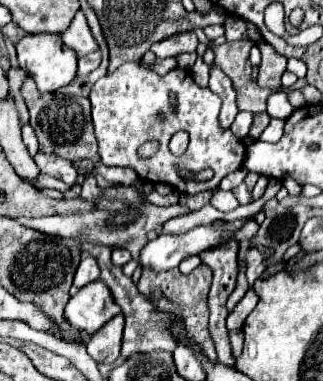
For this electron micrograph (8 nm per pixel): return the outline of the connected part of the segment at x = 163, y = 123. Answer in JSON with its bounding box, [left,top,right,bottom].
[89,62,247,194]

